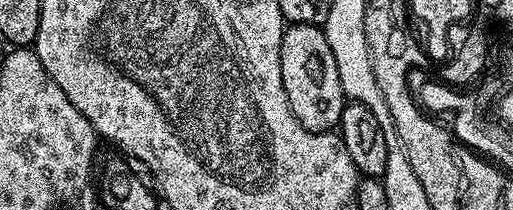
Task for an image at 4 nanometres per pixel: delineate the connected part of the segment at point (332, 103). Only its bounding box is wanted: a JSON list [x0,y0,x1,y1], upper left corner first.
[281,23,347,132]

